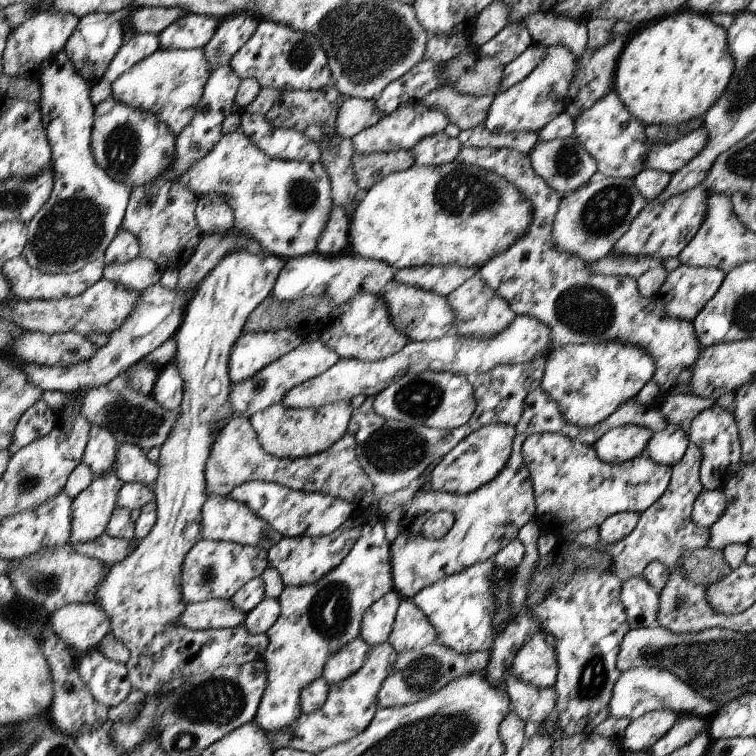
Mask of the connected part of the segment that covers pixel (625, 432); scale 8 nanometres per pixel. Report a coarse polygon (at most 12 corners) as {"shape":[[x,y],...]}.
{"shape":[[640,425],[614,427],[593,447],[620,464],[645,454],[653,434]]}

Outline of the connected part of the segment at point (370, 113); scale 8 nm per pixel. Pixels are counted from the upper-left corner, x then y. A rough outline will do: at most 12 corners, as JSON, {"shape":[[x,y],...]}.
{"shape":[[348,97],[336,134],[351,139],[384,115],[375,100]]}

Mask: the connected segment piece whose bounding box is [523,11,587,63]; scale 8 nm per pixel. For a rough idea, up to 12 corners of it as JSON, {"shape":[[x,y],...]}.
{"shape":[[540,11],[523,16],[534,44],[562,44],[576,63],[585,22]]}

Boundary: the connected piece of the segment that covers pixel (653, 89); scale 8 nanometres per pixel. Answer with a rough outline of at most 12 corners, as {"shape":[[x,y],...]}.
{"shape":[[683,8],[635,29],[614,91],[644,125],[704,118],[727,32]]}

